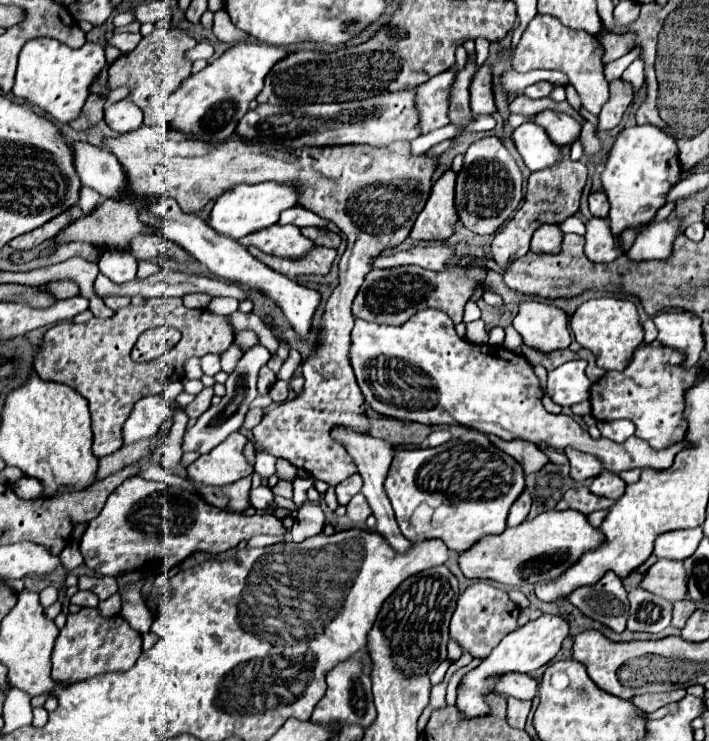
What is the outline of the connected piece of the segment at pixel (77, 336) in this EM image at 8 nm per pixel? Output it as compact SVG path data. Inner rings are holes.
M155 297L147 299L145 305L129 305L121 311L115 311L113 317L101 319L93 317L87 323L73 323L63 321L51 327L43 343L37 347L35 353L35 371L39 377L49 381L61 381L75 389L75 381L79 381L79 393L89 401L89 411L93 419L93 455L105 457L123 447L121 427L123 421L131 413L131 405L145 395L161 393L161 381L175 375L175 379L183 377L181 361L191 357L203 357L207 353L221 355L233 343L235 335L227 317L215 315L207 309L187 309L181 299L169 297ZM67 325L75 325L75 329L67 329ZM157 325L169 325L181 331L179 359L165 355L161 359L149 363L135 363L131 361L129 353L137 341L137 337ZM169 363L169 365L167 365Z

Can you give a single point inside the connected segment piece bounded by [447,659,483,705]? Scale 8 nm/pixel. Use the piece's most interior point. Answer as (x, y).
(452, 689)

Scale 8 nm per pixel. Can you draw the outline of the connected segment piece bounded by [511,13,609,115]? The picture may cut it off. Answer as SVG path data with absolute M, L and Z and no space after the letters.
M537 13L535 19L523 31L523 37L511 57L511 65L514 70L523 73L537 69L565 73L571 85L581 95L583 107L587 107L593 115L599 115L603 103L609 97L609 83L603 73L605 63L601 57L603 57L603 47L595 35L569 29L557 17Z

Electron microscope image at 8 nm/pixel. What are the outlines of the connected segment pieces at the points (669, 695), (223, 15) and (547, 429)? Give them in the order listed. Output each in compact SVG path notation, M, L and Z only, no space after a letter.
M677 689L677 691L657 693L657 695L639 695L639 697L633 697L631 701L635 705L639 705L639 709L643 709L645 713L653 713L653 711L657 711L659 707L663 707L667 703L681 701L683 697L685 697L685 689Z
M219 9L215 11L215 23L213 23L213 33L219 41L225 41L225 43L241 43L241 41L249 41L249 35L243 33L239 27L231 25L231 19L227 17L227 11L225 9Z
M423 309L399 327L375 325L355 319L355 327L351 331L351 365L355 369L355 377L365 401L385 417L417 421L425 425L463 425L487 435L497 435L501 439L527 439L535 445L547 443L553 449L575 447L583 453L595 455L601 461L603 469L613 473L621 473L633 467L667 469L667 465L671 465L673 461L673 455L679 451L679 447L657 451L639 437L631 437L625 443L615 443L605 437L597 441L591 439L591 435L583 427L579 427L573 417L563 413L553 415L545 411L541 403L545 391L539 383L539 377L535 375L533 365L523 355L511 353L509 349L505 351L503 347L475 345L467 339L461 339L455 333L453 321L445 313L435 309Z

